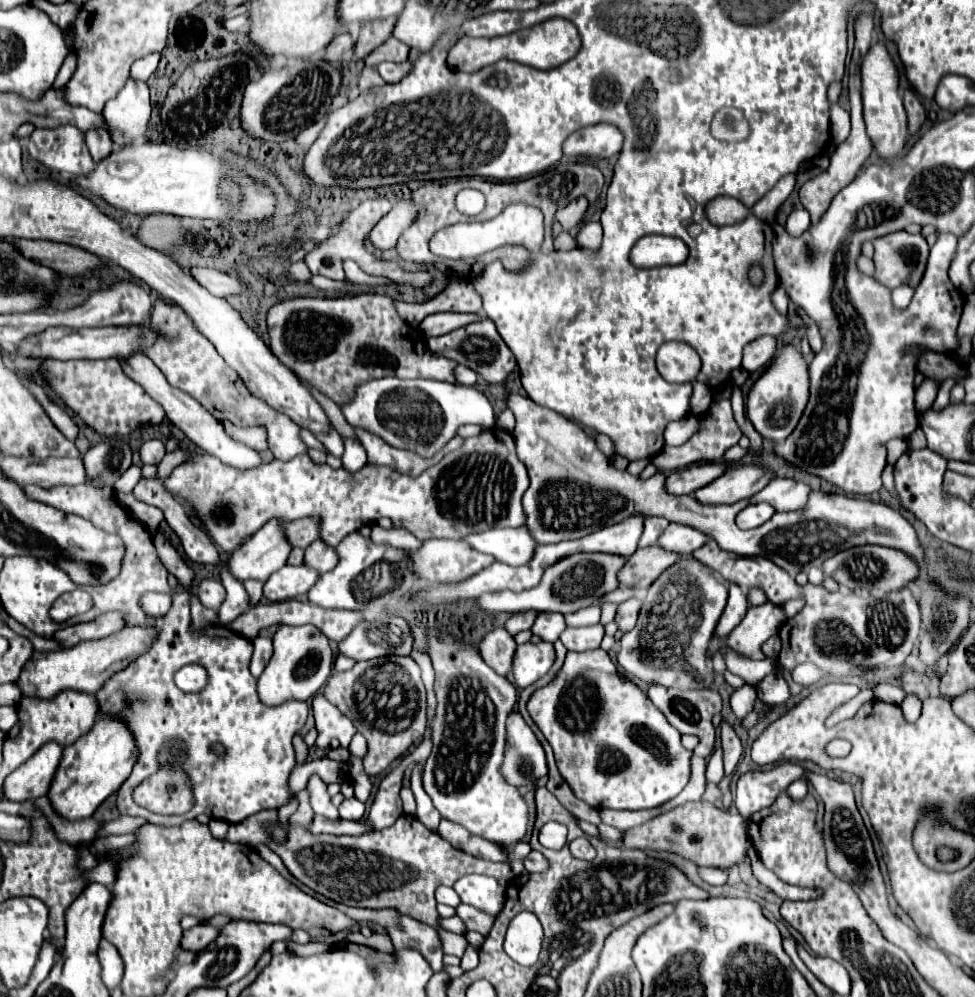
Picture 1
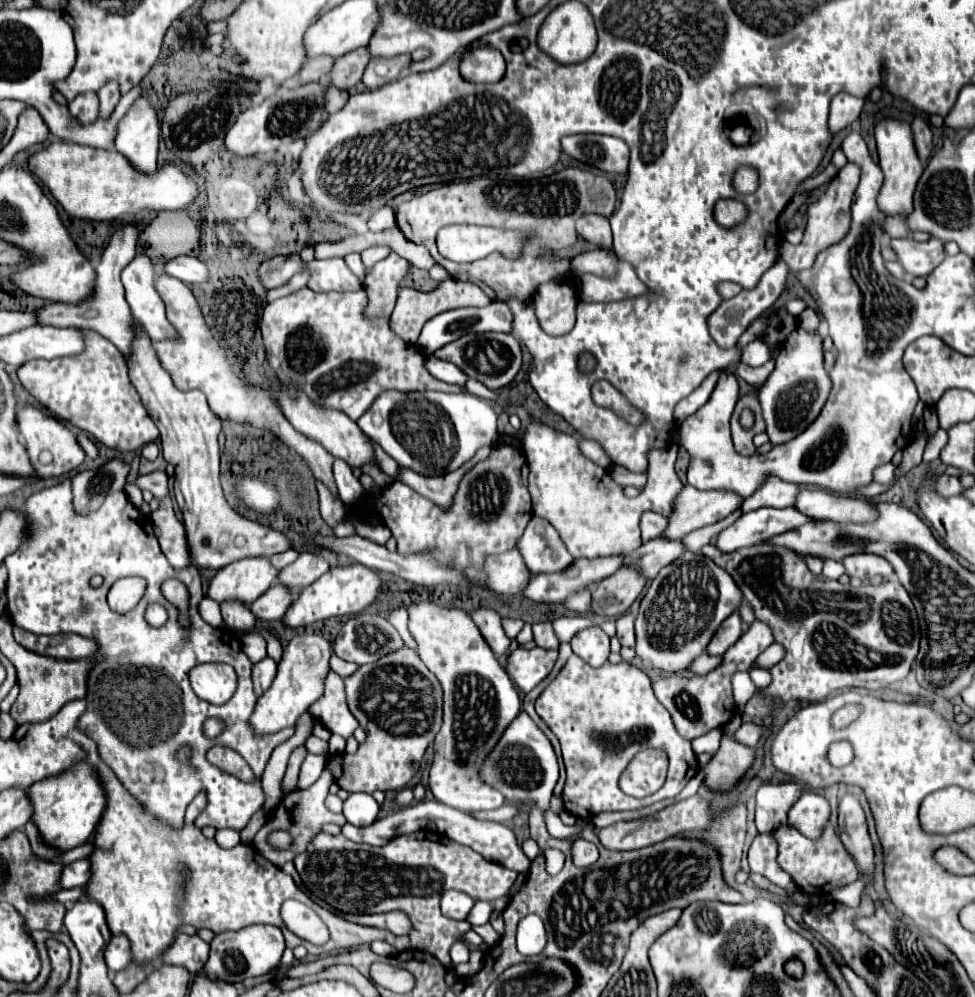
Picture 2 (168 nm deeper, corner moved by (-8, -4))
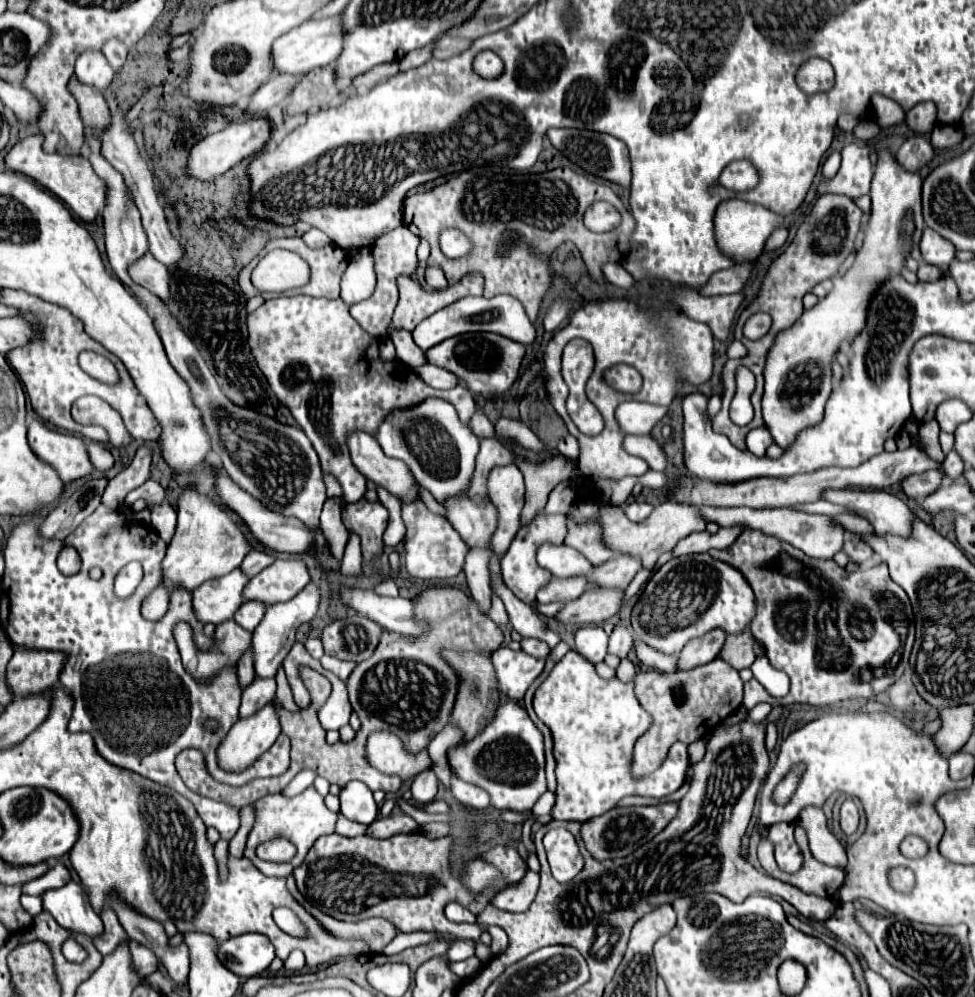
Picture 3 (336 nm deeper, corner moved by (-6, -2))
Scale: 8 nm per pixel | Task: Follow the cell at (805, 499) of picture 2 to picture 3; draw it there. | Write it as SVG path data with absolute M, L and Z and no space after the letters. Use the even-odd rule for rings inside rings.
M829 490L823 498L833 504L843 504L859 516L867 518L877 534L895 534L907 538L913 530L915 514L901 498L885 490Z

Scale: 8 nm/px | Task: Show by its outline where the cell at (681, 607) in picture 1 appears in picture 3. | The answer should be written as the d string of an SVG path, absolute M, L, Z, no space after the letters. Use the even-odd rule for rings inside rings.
M687 554L669 560L667 564L663 564L659 570L653 572L643 594L633 606L631 626L635 634L651 648L661 650L665 654L679 654L681 648L695 636L707 634L715 628L725 630L725 634L741 634L743 630L749 628L753 618L755 618L755 594L749 588L745 576L737 568L721 560L715 560L709 554Z

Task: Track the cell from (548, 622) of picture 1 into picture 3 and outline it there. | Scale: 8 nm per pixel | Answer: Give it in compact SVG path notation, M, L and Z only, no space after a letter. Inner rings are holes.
M523 638L521 650L533 658L545 658L549 654L549 646L545 646L545 642L537 642L535 638Z

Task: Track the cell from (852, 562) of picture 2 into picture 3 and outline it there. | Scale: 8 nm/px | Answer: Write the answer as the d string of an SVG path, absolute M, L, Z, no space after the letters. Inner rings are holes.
M849 534L849 536L845 538L843 550L845 550L845 552L849 554L849 558L851 558L853 562L857 562L857 564L865 564L865 562L873 556L873 550L871 550L867 544L863 544L863 540L861 540L859 534Z

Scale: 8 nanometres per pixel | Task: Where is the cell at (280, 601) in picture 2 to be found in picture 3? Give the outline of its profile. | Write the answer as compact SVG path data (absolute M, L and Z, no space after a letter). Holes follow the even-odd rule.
M243 602L241 608L237 610L237 614L233 616L233 620L241 628L253 632L259 626L263 614L265 614L265 604L261 604L261 602Z

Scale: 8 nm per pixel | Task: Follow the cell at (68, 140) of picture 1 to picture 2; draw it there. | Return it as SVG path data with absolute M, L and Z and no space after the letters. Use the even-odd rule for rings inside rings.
M97 94L77 96L73 102L69 102L69 114L77 124L93 124L97 120L97 108Z

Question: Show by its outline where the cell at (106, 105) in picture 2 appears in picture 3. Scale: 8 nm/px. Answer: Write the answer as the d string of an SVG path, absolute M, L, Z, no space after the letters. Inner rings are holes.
M109 38L105 44L103 44L103 52L107 54L109 58L109 64L113 66L113 70L119 70L127 58L127 46L117 40L117 38Z

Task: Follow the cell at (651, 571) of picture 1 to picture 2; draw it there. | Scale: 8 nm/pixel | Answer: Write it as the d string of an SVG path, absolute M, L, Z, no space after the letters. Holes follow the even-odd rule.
M623 566L613 576L601 580L593 588L591 612L601 616L619 616L629 610L629 606L639 598L647 584L643 572L635 566Z

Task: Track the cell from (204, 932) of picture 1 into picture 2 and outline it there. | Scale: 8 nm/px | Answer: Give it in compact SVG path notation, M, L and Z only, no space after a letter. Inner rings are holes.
M179 934L175 938L175 944L163 954L165 964L177 964L189 968L191 976L203 968L209 956L209 944L201 940L199 936L189 936L189 934Z

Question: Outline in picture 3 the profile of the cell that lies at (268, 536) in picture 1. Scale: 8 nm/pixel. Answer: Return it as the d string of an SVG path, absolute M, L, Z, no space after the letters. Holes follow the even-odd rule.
M237 568L193 590L193 612L201 624L221 624L233 618L243 604L243 588L249 578Z

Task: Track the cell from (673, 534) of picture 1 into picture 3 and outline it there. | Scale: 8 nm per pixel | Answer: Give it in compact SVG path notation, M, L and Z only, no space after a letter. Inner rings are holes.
M619 554L607 560L605 564L593 568L593 574L589 574L587 580L591 586L623 590L629 586L629 582L639 570L641 570L641 562L637 562L637 558L625 558Z

